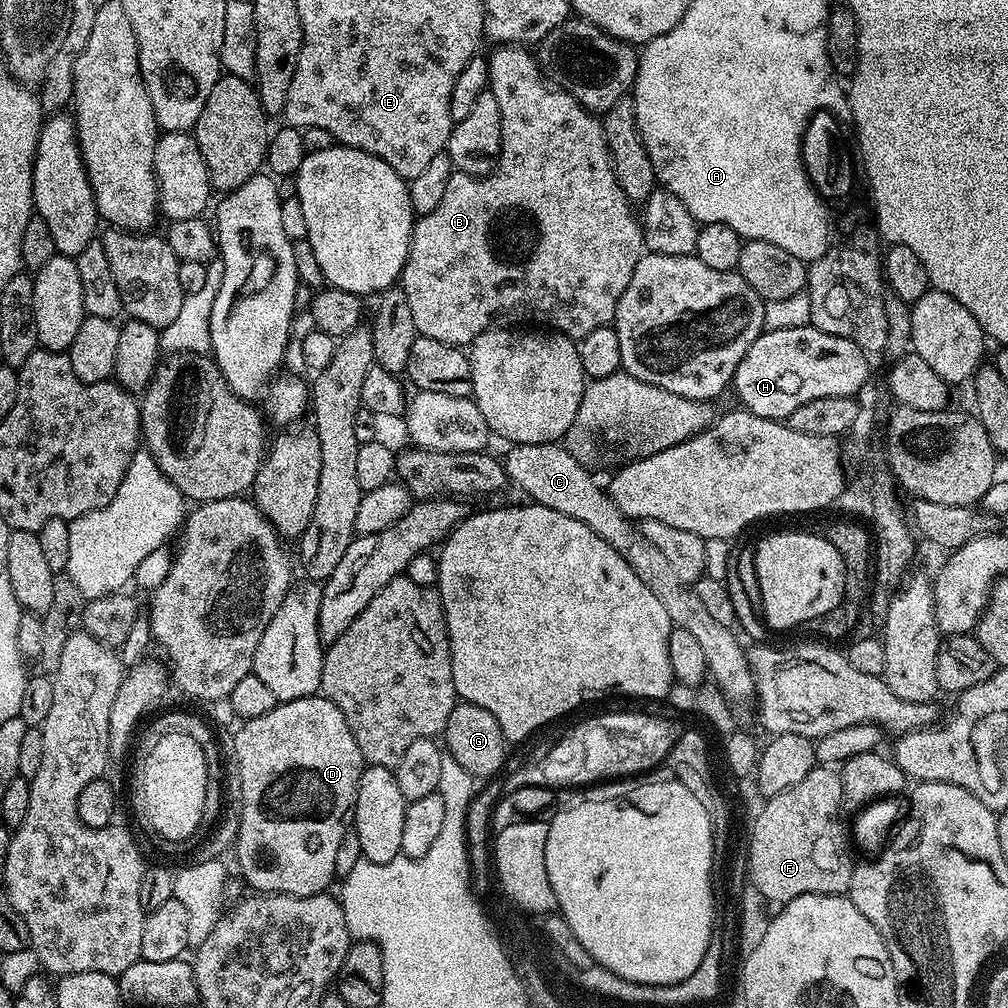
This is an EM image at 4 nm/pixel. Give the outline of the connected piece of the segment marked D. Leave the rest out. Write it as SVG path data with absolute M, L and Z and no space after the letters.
M317 694L277 703L276 708L270 710L270 714L262 714L262 718L245 720L239 727L236 737L232 740L232 748L236 751L236 764L240 767L238 779L242 786L241 816L238 819L234 855L236 854L236 864L240 867L245 882L252 887L249 889L260 894L281 892L287 896L313 896L319 892L328 892L330 888L328 883L336 876L334 858L338 845L342 843L342 838L350 831L350 825L353 823L358 782L366 767L362 754L358 750L358 742L354 742L354 734L350 734L350 726L346 718L342 718L342 710L338 710L338 706L334 706L334 702L327 700L324 695Z

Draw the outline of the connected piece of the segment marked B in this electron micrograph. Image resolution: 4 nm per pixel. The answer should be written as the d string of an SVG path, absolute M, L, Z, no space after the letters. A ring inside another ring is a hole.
M505 44L495 51L493 56L487 57L488 86L494 98L498 98L498 110L502 110L500 159L487 176L467 176L464 172L453 171L450 182L446 182L446 194L442 194L438 210L430 210L430 214L419 217L412 227L408 261L400 274L399 283L406 299L410 301L410 314L414 317L417 333L426 338L438 338L438 342L468 346L478 338L478 334L497 326L543 326L571 336L578 342L583 336L590 334L590 330L609 327L615 321L618 298L622 298L622 290L630 286L634 266L638 266L640 257L646 252L644 226L641 217L632 213L633 201L622 190L616 171L612 168L612 155L601 117L583 108L569 92L554 90L540 71L537 57L533 53L531 56L527 47Z

